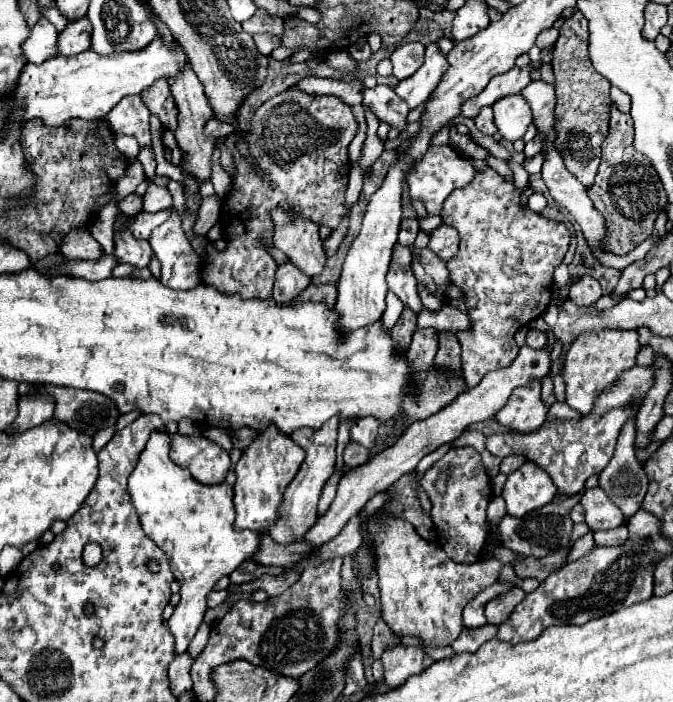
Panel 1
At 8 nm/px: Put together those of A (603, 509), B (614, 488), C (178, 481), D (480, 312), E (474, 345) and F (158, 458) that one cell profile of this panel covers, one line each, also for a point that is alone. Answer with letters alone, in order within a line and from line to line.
A
B
C F
D E

